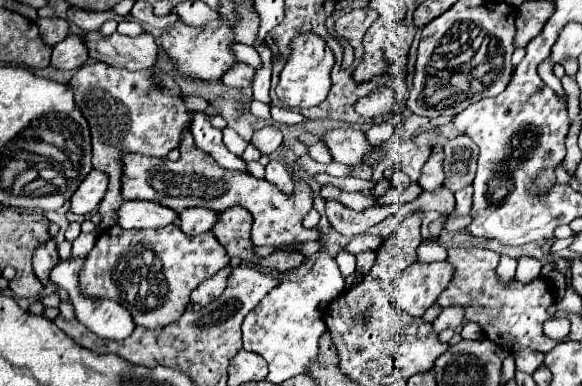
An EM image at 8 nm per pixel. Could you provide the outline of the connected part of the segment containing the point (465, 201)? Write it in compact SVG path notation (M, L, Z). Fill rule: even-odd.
M472 185L456 191L456 213L460 215L468 215L470 213L470 207L472 207Z

